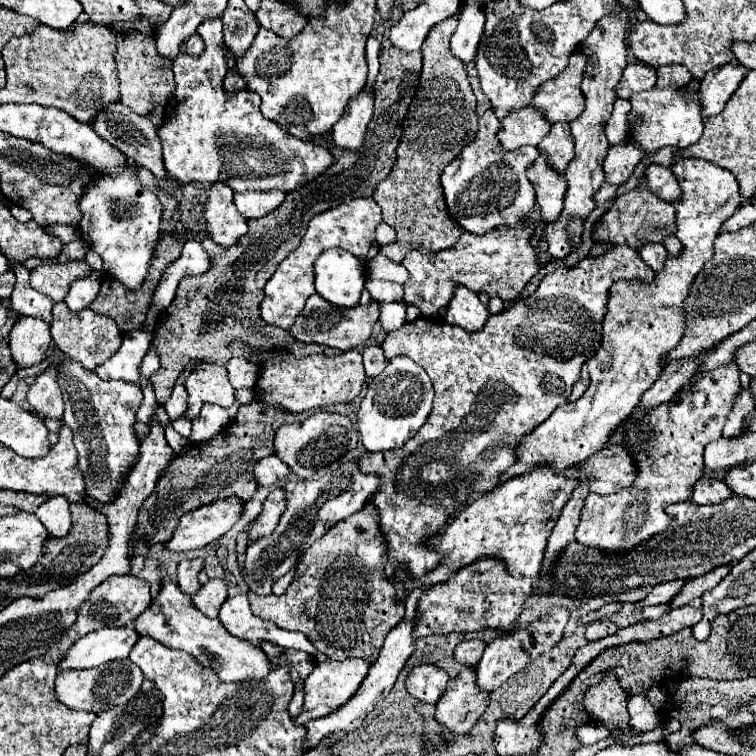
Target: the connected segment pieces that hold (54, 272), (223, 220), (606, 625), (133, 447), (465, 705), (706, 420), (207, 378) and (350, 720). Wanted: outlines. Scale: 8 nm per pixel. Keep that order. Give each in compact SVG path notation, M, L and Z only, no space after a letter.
M85 260L41 264L31 270L31 286L33 290L45 294L57 304L65 300L71 284L75 280L87 278L89 272L91 272L91 266Z
M221 182L211 186L205 218L209 224L209 236L221 246L233 246L247 232L247 220L233 204L233 190Z
M599 620L599 622L593 622L587 626L587 632L585 632L585 638L587 640L599 640L599 638L605 638L609 634L613 634L617 628L617 624L613 624L611 620Z
M63 360L59 364L59 384L65 400L63 422L73 430L87 496L109 504L115 500L113 492L121 492L125 486L139 458L139 438L133 426L137 422L137 410L143 404L143 386L139 382L105 382L75 360Z
M465 668L453 678L445 694L435 704L435 720L449 728L451 734L459 736L473 728L479 716L489 704L489 692L481 692L475 686L475 670Z
M737 364L715 368L703 374L697 384L677 402L661 404L649 412L641 412L633 424L627 426L625 446L637 460L637 480L627 488L609 496L589 494L581 510L581 522L575 532L577 542L585 546L597 546L605 554L629 552L637 544L645 544L657 532L663 532L671 524L671 516L665 512L669 504L687 502L693 494L693 484L703 472L703 448L721 438L723 424L729 418L733 400L741 394L741 370Z
M201 364L187 376L185 388L189 392L189 410L185 414L189 420L199 414L199 408L205 402L219 402L223 408L229 408L235 402L235 388L227 378L225 366L219 364Z
M417 616L411 618L411 620L401 620L401 624L397 624L397 628L393 628L393 630L387 634L385 644L383 644L383 648L381 648L381 652L379 652L379 658L377 658L375 664L369 668L369 674L367 674L367 678L363 680L359 692L357 692L345 706L341 706L341 708L339 708L337 712L333 712L331 716L323 716L323 718L317 718L317 720L309 720L309 722L305 724L305 728L307 728L307 744L305 744L305 750L315 748L315 746L319 744L319 740L325 738L325 736L331 736L331 742L335 742L335 740L339 740L341 736L345 736L347 732L355 730L355 728L363 722L363 718L375 708L375 704L377 704L379 700L383 700L383 698L389 694L389 690L393 688L393 684L395 684L399 672L401 672L403 666L407 664L409 656L415 652L415 638L411 636L411 634L413 634L413 624L415 624L415 620L417 620Z

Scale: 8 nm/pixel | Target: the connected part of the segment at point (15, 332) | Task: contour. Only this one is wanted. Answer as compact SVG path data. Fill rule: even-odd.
M23 316L9 332L9 348L17 370L41 364L49 344L49 324L31 316Z

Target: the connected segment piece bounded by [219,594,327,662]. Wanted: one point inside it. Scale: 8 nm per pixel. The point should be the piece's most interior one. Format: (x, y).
(235, 615)

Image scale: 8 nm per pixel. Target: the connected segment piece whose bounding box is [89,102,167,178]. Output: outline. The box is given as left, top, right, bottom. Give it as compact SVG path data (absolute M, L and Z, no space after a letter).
M113 102L109 104L109 108L103 108L101 112L97 112L97 116L93 118L93 124L89 124L103 140L107 140L109 144L113 144L115 148L119 148L121 152L125 152L133 162L137 162L139 166L147 168L153 172L153 176L163 178L165 168L163 168L163 158L161 158L161 144L159 144L159 136L157 136L157 128L153 126L153 122L147 116L137 116L131 108L127 108L123 102Z

